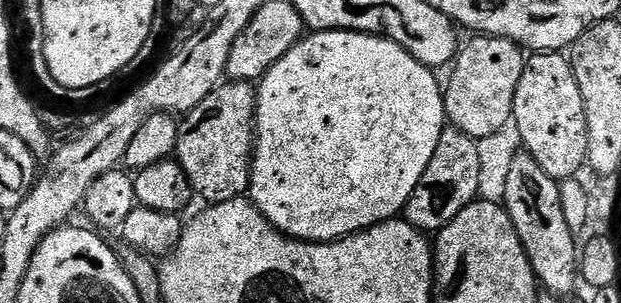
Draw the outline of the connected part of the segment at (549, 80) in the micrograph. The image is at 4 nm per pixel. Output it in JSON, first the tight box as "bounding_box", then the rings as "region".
{"bounding_box":[512,52,588,180],"region":[[[540,52],[527,59],[524,74],[520,74],[520,86],[516,86],[512,124],[518,127],[521,147],[530,153],[533,160],[540,162],[540,170],[553,180],[573,180],[581,168],[587,167],[588,122],[584,114],[584,98],[580,94],[580,86],[576,86],[576,74],[570,61],[562,52]]]}

